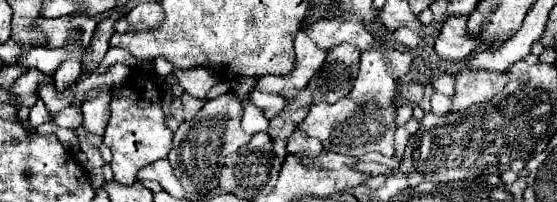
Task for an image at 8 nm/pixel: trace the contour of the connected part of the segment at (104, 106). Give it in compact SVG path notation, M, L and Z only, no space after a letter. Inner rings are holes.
M99 88L99 96L83 102L83 128L91 134L103 136L105 126L109 122L109 100L111 100L111 92L109 88Z

